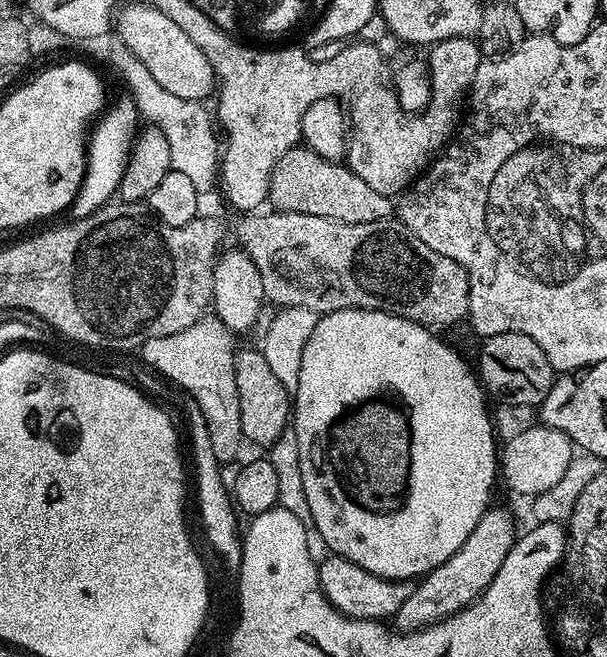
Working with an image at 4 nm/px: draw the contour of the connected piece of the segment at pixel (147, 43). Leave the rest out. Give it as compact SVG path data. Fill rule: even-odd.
M147 2L132 4L119 13L114 24L115 35L120 35L119 43L133 52L154 74L154 79L163 89L186 100L207 101L207 96L217 91L216 71L210 66L206 54L190 42L190 37L170 22L162 10L151 8Z

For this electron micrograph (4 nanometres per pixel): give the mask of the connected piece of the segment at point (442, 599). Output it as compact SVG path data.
M490 506L478 520L470 537L442 566L438 566L413 587L410 597L396 611L394 623L401 633L427 628L450 615L456 615L488 588L501 569L506 554L513 547L518 531L511 514L504 508Z

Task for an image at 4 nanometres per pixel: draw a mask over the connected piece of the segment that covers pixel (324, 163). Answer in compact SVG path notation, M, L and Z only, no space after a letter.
M307 146L286 150L286 154L278 158L268 182L267 203L277 212L314 214L318 218L351 224L386 220L394 212L393 201L378 194L378 190L373 190L367 182L362 182L347 163L323 160Z

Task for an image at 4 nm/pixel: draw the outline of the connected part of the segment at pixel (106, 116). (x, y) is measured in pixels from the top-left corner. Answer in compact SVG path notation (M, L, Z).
M129 93L122 94L120 99L103 111L89 133L84 183L81 184L70 205L73 219L86 217L103 208L113 199L120 187L122 174L125 172L125 162L140 126L140 115L135 100Z

